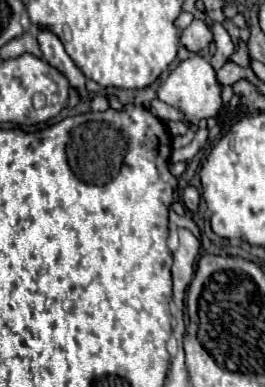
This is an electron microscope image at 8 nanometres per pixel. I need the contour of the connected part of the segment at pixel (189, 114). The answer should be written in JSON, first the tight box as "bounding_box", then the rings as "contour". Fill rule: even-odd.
{"bounding_box":[158,53,222,125],"contour":[[[194,53],[186,61],[178,63],[170,71],[170,75],[162,81],[162,85],[158,89],[158,99],[168,103],[170,107],[180,109],[186,115],[188,123],[198,125],[202,119],[210,119],[218,113],[218,109],[220,109],[220,91],[222,91],[222,87],[216,79],[216,71],[212,69],[210,61],[204,59],[202,55]]]}

